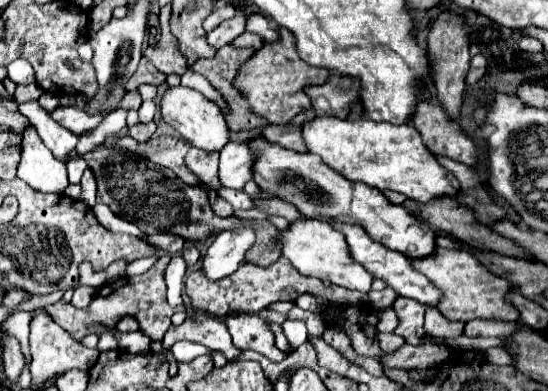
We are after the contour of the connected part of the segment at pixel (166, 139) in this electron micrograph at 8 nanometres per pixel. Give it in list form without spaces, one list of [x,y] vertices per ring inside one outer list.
[[[130,136],[124,138],[112,138],[108,140],[104,146],[122,146],[128,148],[130,152],[142,154],[146,160],[166,166],[170,168],[182,182],[190,184],[190,186],[200,186],[200,178],[186,166],[184,158],[186,158],[186,150],[190,150],[190,144],[180,140],[180,138],[172,138],[172,136],[158,136],[158,138],[150,138],[148,142],[136,142]]]

